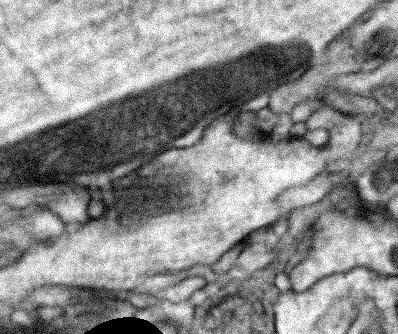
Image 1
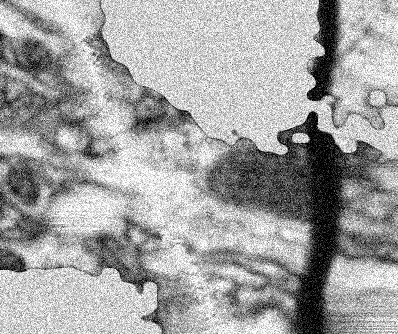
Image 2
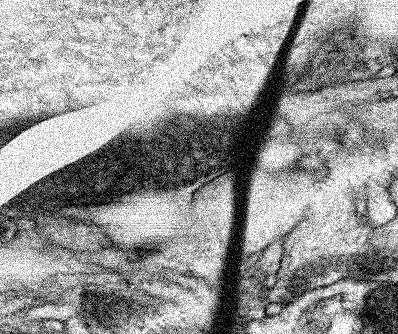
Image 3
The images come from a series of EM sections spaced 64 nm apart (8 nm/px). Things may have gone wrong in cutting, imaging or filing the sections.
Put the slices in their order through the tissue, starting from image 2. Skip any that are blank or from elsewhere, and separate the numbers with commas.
2, 1, 3

